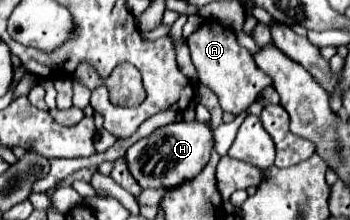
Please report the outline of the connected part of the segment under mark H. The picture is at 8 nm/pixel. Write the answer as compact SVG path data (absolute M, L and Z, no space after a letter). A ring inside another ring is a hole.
M174 122L152 132L148 138L138 140L134 146L128 148L126 160L130 174L142 188L176 188L186 180L196 178L200 170L208 164L210 152L214 146L212 126L210 122Z

